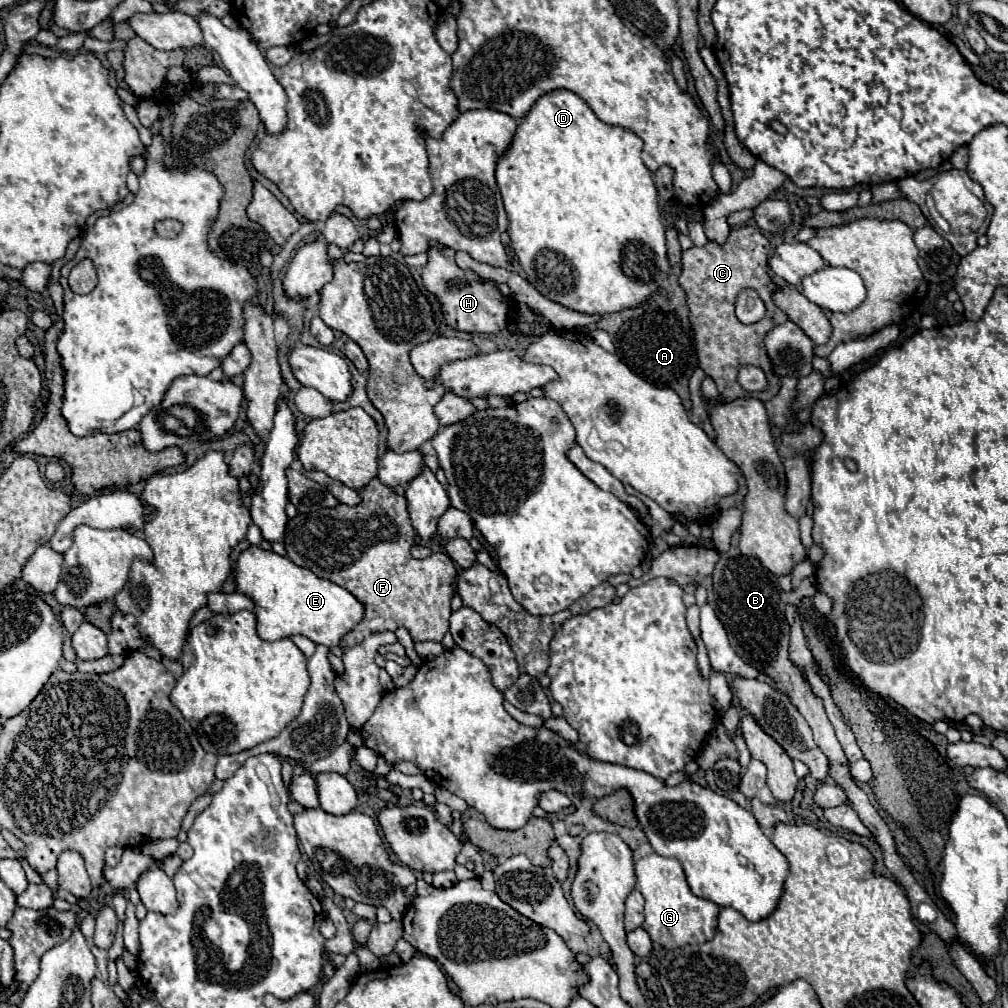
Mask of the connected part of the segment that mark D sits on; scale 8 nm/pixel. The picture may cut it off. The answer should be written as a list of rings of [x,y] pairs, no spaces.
[[[554,90],[550,94],[540,96],[540,100],[536,100],[532,110],[520,120],[510,148],[496,164],[496,180],[498,180],[498,188],[502,192],[502,200],[504,200],[506,214],[510,220],[508,234],[510,234],[516,258],[518,258],[522,270],[526,272],[528,282],[532,286],[536,286],[536,290],[542,296],[546,296],[548,300],[558,302],[558,304],[566,306],[568,310],[576,310],[582,314],[606,316],[606,314],[614,314],[614,312],[622,312],[626,308],[636,308],[640,304],[646,304],[660,290],[660,284],[670,276],[672,266],[668,262],[666,234],[664,234],[664,224],[662,224],[662,216],[660,216],[660,208],[658,208],[658,194],[656,194],[656,186],[652,182],[650,170],[644,166],[640,154],[642,154],[642,140],[634,132],[604,124],[590,110],[590,106],[570,90]]]

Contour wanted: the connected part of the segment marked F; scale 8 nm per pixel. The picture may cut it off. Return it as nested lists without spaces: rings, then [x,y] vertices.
[[[374,478],[364,492],[360,492],[362,504],[358,506],[346,506],[338,504],[336,508],[322,508],[312,514],[296,514],[286,524],[284,534],[284,548],[288,552],[288,558],[296,564],[312,570],[316,576],[332,580],[334,584],[340,584],[342,588],[348,588],[366,608],[364,620],[344,636],[342,648],[356,646],[360,640],[370,636],[372,632],[384,632],[384,630],[396,630],[398,626],[404,626],[414,634],[416,642],[442,642],[444,634],[448,632],[448,618],[450,618],[450,600],[454,596],[454,584],[458,578],[456,564],[446,554],[432,554],[424,560],[414,560],[410,554],[410,548],[414,544],[416,532],[412,528],[410,516],[408,516],[408,502],[404,496],[396,494],[394,488],[382,484],[378,478]]]

